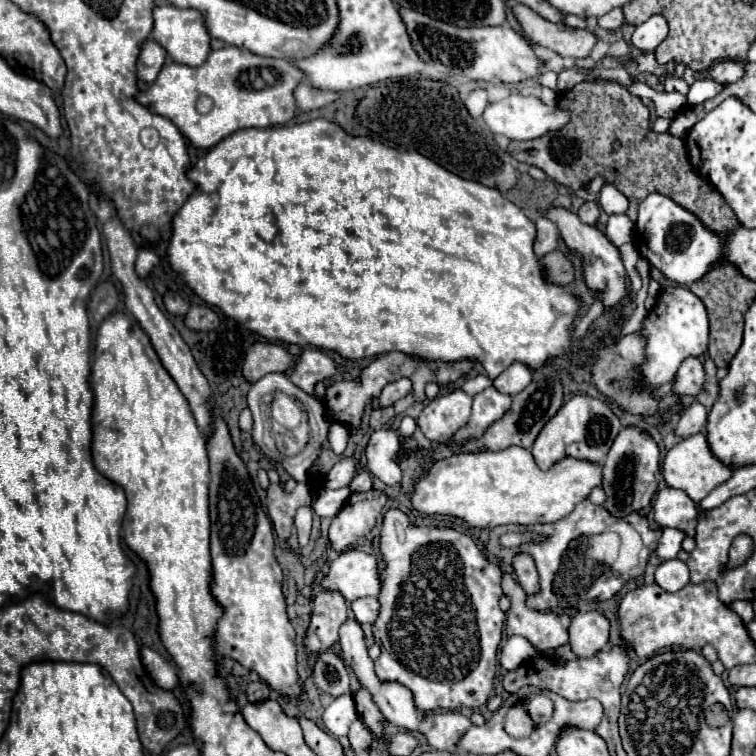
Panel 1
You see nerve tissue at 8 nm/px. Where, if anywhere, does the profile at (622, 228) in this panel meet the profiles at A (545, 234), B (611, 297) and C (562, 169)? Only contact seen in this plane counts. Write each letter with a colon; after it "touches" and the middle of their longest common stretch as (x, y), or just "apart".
A: apart
B: touches (610, 240)
C: touches (629, 218)

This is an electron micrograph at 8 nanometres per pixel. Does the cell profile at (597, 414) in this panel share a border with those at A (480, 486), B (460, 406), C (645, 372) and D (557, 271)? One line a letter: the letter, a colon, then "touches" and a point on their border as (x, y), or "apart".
A: touches (561, 460)
B: apart
C: apart
D: apart

